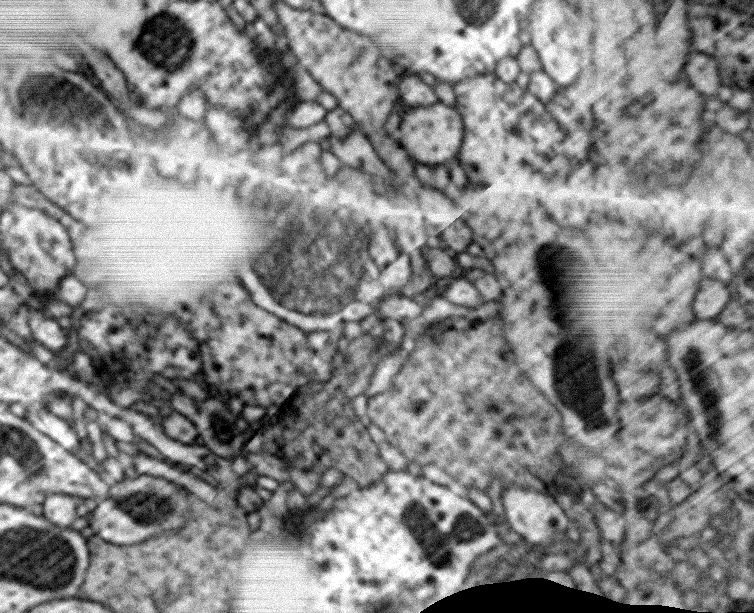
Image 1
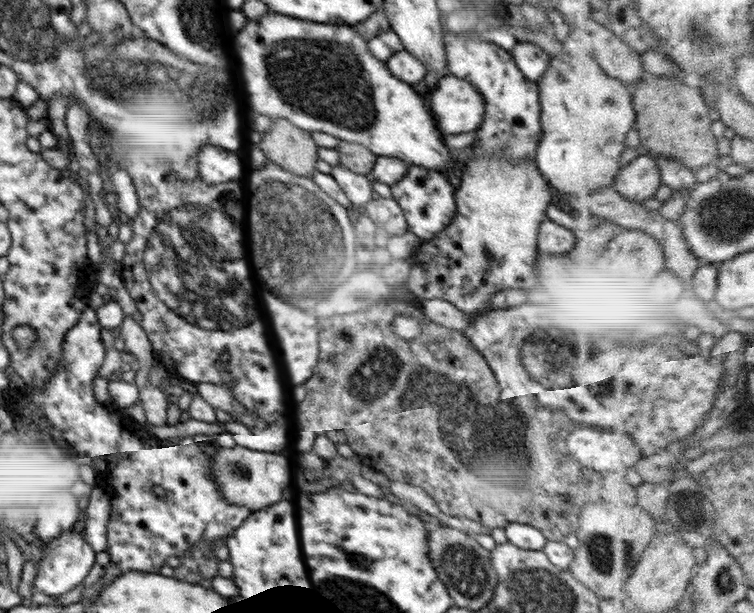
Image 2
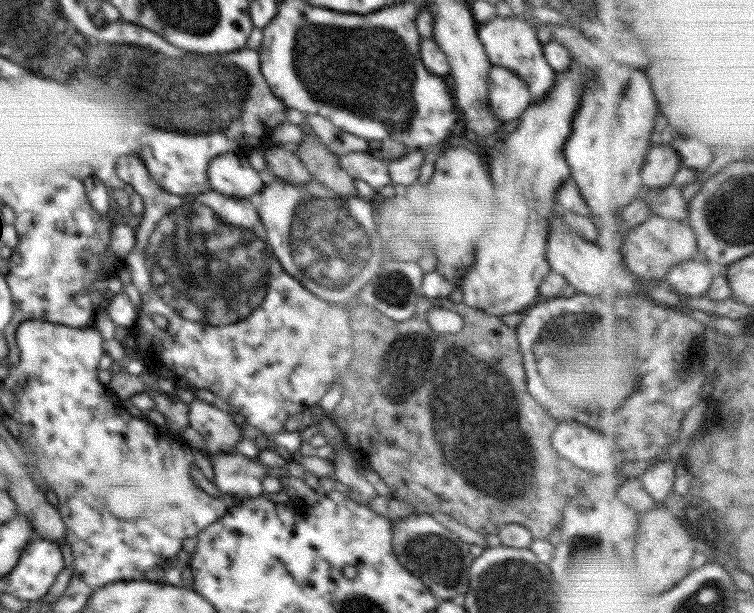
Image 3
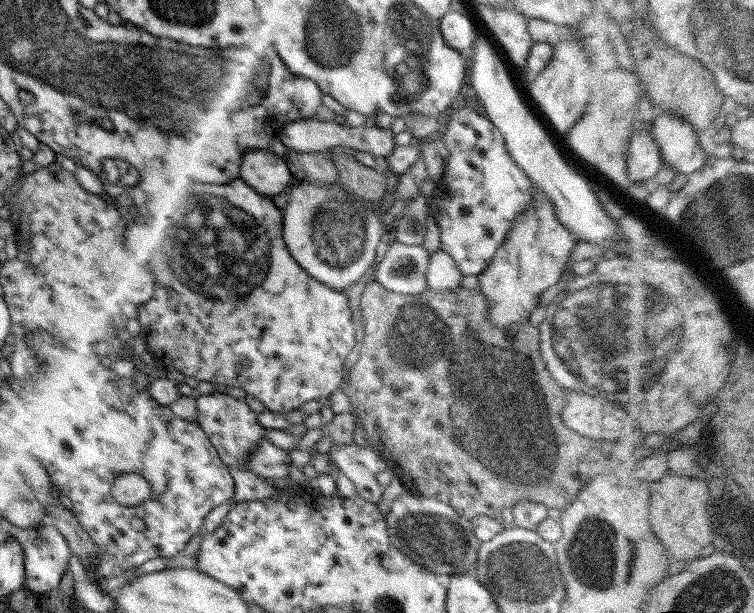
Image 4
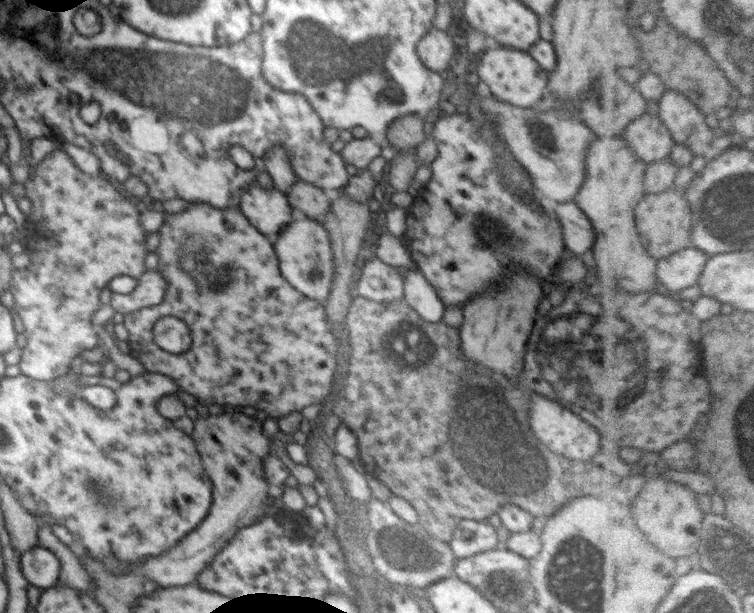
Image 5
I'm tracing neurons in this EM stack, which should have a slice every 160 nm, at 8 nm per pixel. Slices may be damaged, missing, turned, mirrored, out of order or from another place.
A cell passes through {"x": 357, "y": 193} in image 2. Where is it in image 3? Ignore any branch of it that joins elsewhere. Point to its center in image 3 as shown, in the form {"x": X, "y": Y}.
{"x": 362, "y": 166}

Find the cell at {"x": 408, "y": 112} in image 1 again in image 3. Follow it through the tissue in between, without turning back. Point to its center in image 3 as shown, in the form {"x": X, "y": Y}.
{"x": 509, "y": 97}

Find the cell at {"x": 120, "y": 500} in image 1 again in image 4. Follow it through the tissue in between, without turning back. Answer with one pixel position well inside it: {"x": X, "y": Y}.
{"x": 267, "y": 461}

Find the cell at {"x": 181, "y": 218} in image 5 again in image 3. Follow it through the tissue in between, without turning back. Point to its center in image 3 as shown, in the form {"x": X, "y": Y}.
{"x": 263, "y": 341}

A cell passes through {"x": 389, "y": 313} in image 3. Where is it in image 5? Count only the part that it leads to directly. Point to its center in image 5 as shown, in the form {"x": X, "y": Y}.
{"x": 379, "y": 282}

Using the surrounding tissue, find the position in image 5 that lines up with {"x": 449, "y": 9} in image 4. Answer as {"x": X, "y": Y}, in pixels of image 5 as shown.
{"x": 427, "y": 32}

